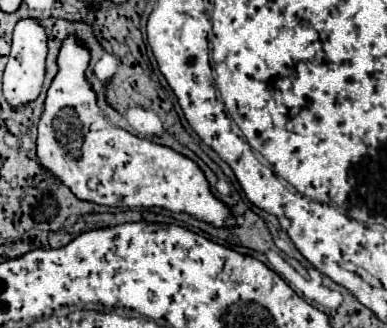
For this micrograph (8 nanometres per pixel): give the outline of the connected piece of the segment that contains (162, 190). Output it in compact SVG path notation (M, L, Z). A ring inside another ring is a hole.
M73 36L59 52L59 72L47 92L45 110L39 120L37 160L77 198L101 206L159 206L171 212L185 212L211 226L225 226L235 214L213 196L203 170L187 156L113 128L99 112L95 92L85 78L89 52Z

